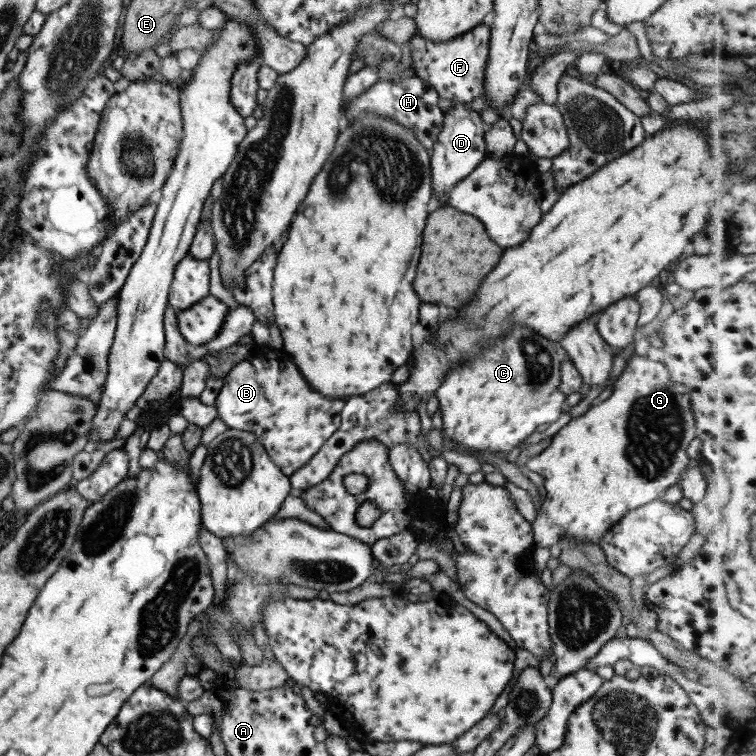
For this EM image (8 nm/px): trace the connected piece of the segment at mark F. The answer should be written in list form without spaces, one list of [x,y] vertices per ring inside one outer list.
[[[486,22],[443,44],[427,42],[417,34],[411,36],[407,42],[410,48],[410,68],[414,76],[431,86],[439,99],[470,104],[474,98],[485,96],[482,94],[482,80],[489,46],[489,28]]]

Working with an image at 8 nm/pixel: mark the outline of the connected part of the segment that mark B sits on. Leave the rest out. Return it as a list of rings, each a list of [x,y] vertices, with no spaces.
[[[275,350],[257,356],[247,355],[247,358],[234,364],[222,379],[222,386],[212,404],[216,410],[216,418],[228,429],[243,430],[256,436],[257,443],[265,449],[267,457],[287,477],[299,468],[303,468],[311,460],[311,456],[314,456],[323,446],[325,440],[337,430],[343,405],[342,400],[326,399],[321,393],[313,390],[291,359],[275,354]]]

